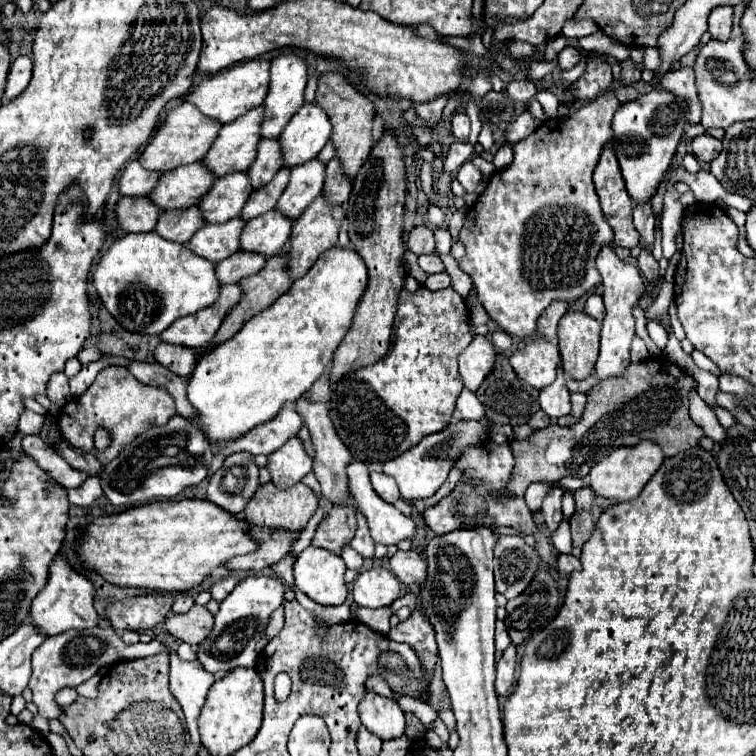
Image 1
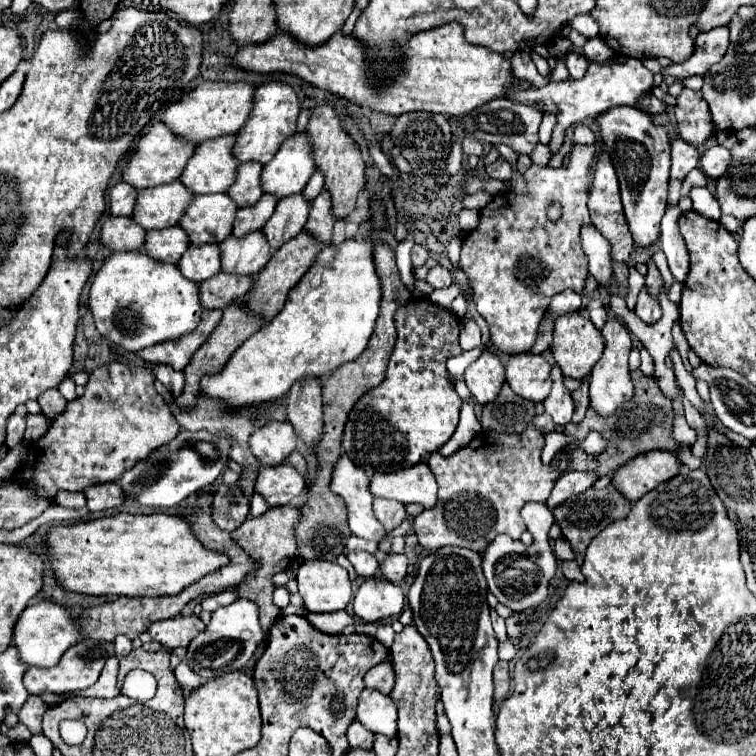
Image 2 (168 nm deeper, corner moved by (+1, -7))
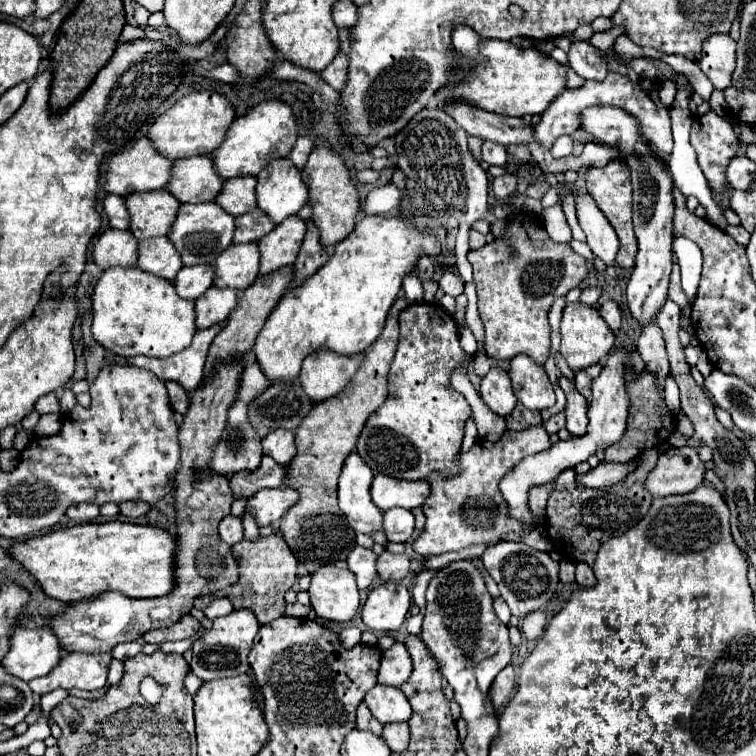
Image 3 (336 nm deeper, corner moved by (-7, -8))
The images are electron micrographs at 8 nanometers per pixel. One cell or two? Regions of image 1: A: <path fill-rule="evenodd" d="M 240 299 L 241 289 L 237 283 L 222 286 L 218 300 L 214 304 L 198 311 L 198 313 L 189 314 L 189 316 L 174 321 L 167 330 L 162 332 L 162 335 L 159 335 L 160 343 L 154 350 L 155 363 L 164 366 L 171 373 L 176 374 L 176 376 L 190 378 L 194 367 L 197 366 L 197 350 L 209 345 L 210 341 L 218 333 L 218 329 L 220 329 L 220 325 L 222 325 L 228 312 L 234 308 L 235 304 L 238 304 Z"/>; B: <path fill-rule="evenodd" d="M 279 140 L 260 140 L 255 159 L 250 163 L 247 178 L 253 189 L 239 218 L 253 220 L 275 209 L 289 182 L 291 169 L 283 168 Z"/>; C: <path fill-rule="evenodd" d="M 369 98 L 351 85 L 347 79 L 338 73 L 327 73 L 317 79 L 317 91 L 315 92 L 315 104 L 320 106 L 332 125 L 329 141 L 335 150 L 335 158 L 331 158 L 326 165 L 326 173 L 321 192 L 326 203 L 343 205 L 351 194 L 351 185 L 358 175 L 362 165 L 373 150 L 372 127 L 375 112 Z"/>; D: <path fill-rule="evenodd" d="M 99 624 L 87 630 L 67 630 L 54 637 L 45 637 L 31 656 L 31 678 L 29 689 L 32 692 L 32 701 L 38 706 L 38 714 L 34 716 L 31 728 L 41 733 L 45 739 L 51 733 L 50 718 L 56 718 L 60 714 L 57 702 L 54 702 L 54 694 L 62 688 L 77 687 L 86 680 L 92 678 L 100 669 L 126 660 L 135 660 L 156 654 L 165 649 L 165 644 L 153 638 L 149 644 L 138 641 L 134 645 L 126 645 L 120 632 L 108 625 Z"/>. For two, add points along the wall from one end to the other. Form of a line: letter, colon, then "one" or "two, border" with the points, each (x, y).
A: two, border (160, 341), (173, 342), (196, 351)
B: two, border (282, 168), (265, 185), (253, 190)
C: two, border (335, 158), (341, 165), (343, 173), (351, 181)
D: one

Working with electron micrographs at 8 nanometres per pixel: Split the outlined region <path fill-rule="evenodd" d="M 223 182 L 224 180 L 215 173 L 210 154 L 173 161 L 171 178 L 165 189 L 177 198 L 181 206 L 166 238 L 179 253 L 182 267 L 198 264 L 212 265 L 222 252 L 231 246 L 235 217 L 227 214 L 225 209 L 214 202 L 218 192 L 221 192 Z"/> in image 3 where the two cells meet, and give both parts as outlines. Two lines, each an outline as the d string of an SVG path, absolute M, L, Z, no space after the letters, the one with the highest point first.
M204 154L173 161L171 178L165 189L179 203L199 204L213 202L223 182L215 173L210 154Z
M216 202L181 203L175 222L166 238L179 253L182 267L198 264L212 265L222 252L231 246L234 230L235 217L227 214L226 210Z

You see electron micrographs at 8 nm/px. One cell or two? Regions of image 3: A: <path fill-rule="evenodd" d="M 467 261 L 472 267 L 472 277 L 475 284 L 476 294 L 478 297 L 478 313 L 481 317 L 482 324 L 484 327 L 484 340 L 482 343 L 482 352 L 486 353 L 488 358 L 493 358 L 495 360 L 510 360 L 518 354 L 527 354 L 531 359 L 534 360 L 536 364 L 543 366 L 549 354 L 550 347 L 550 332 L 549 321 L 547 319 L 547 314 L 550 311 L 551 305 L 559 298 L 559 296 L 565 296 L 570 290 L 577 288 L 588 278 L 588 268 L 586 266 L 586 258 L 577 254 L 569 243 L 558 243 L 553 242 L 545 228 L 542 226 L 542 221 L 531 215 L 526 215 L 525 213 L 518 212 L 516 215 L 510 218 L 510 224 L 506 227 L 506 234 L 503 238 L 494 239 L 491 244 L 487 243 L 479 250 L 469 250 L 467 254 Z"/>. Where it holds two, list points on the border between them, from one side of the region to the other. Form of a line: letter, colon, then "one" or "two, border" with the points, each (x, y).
A: one

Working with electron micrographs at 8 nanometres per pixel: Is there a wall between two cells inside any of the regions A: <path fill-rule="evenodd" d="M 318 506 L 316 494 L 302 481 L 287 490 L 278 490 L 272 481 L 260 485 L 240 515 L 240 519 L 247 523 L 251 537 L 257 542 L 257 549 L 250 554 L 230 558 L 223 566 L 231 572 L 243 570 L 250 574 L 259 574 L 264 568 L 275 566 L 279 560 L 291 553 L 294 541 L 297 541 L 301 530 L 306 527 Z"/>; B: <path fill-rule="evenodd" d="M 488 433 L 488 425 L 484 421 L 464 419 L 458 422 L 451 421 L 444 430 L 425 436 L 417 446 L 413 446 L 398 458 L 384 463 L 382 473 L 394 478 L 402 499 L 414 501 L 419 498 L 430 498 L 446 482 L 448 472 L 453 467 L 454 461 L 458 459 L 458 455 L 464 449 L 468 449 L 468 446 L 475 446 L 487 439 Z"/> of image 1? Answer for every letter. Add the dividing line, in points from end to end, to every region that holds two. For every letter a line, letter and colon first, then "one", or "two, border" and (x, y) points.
A: two, border (249, 528), (251, 526), (259, 528), (284, 528), (299, 534)
B: one

